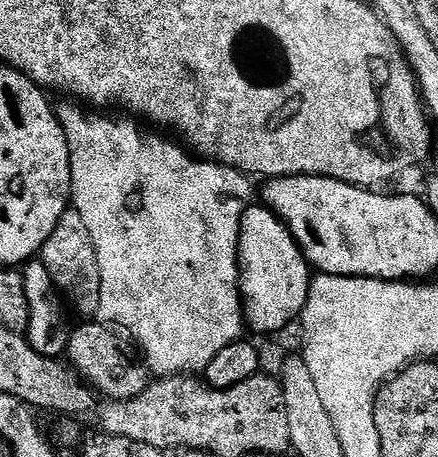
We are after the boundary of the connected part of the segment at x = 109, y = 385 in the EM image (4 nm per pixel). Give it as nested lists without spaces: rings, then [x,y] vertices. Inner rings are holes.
[[[83,322],[80,328],[76,327],[71,333],[65,360],[68,365],[100,397],[108,400],[128,400],[146,390],[149,383],[149,372],[142,363],[134,364],[123,353],[123,344],[119,341],[120,333],[112,330],[102,322]]]

